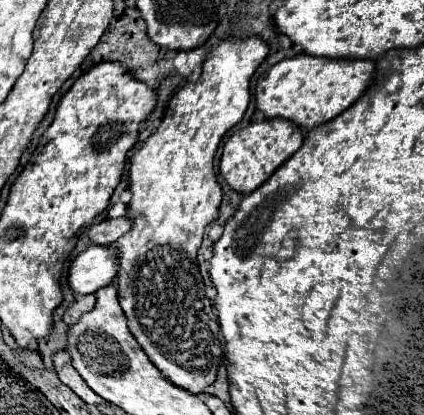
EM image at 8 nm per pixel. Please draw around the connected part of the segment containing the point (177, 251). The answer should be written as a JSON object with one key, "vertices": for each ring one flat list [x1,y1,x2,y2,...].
{"vertices":[[259,37,219,43,203,63,201,77,195,83,185,83,171,97,161,125,131,159,129,191,133,197,127,203,127,217,133,221,133,229,115,241,115,249,119,253,119,303,127,317,129,331,139,341,151,363,171,383,195,395,203,393,215,381,215,367,185,369,185,365,181,367,171,361,171,357,223,357,219,323,211,301,205,297,205,285,197,267,197,251,201,247,205,227,219,215,221,187,213,171,215,151,223,135,243,119,243,113,251,101,249,79,259,63,267,57,267,53,269,45]]}

